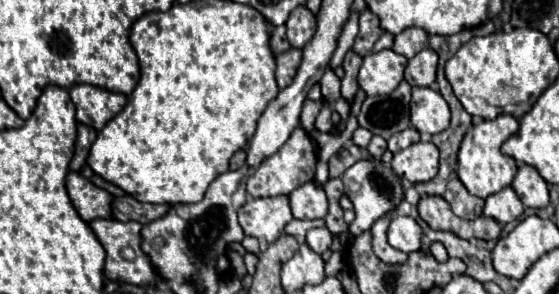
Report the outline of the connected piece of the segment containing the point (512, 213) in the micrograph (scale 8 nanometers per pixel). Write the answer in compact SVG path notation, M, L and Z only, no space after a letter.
M510 186L486 198L484 216L494 218L502 224L514 222L522 212L524 212L524 204L520 202L520 198L516 196L516 192Z

